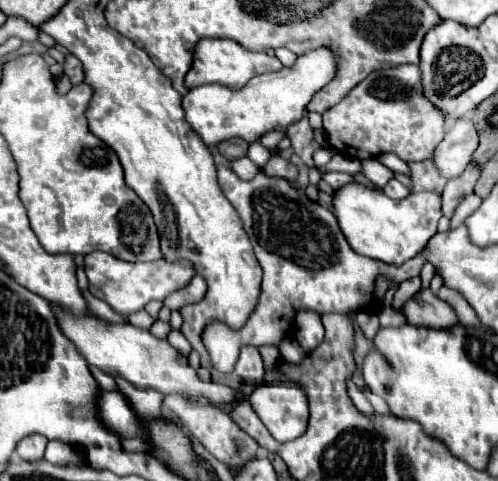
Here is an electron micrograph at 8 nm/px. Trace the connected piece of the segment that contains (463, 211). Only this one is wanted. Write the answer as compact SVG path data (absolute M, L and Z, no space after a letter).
M475 193L466 196L457 206L454 216L451 218L450 230L462 225L464 220L480 206L482 199Z

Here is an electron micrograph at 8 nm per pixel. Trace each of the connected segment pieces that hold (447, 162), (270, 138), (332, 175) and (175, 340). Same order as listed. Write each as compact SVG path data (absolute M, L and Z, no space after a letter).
M470 118L456 120L446 132L444 140L434 150L434 166L440 176L452 180L458 178L472 160L472 154L478 146L478 134Z
M271 131L266 134L264 134L258 142L261 143L262 145L268 147L268 148L274 148L278 145L280 140L284 137L284 133L280 131Z
M324 172L322 174L322 178L336 190L336 188L340 188L340 186L344 186L346 182L350 182L352 180L352 176L350 174L346 174L346 172Z
M170 330L170 334L168 334L168 342L176 348L176 350L180 350L182 354L190 354L190 344L188 344L188 340L184 338L184 334L180 332L180 330Z

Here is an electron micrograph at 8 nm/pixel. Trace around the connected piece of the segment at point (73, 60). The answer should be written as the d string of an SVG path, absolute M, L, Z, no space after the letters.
M66 56L64 74L70 78L72 84L84 82L84 68L82 68L82 62L80 62L76 56Z

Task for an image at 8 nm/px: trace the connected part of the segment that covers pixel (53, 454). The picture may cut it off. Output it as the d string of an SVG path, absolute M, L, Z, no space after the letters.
M48 442L44 458L52 464L72 464L76 462L76 454L72 452L72 446L66 442Z

